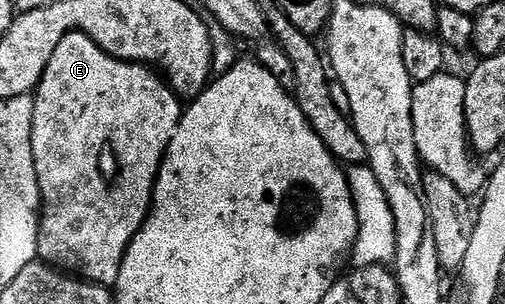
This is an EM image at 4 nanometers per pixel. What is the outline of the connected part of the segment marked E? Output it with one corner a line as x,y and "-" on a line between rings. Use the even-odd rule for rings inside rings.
79,32
68,34
54,48
54,56
50,56
50,64
46,64
46,72
34,91
34,124
32,125
32,147
34,148
34,168
40,185
40,235
38,236
39,261
55,266
61,272
67,272
85,282
92,282
96,286
115,287
124,253
130,248
134,236
142,228
152,209
152,190
156,186
156,174
164,154
168,150
170,140
180,123
182,113
181,99
176,97
171,86
155,69
139,62
124,62
121,58
110,56
102,49
89,34

